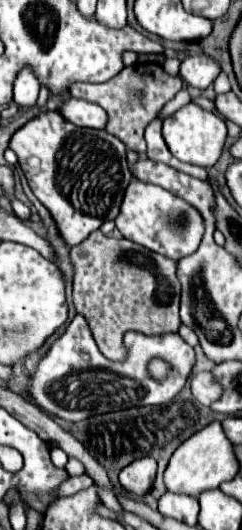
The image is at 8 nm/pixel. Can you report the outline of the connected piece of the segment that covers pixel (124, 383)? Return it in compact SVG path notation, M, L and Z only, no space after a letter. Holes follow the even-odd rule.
M82 314L68 324L66 332L52 344L48 354L40 360L36 374L28 386L36 404L50 414L64 418L68 422L80 422L94 414L104 414L110 410L126 410L132 406L162 406L168 404L186 384L196 356L194 348L188 346L180 334L146 336L140 332L126 332L128 358L124 362L110 362L96 350L90 326ZM152 358L162 358L170 364L166 380L158 382L148 374L148 362ZM114 374L122 378L114 378Z

